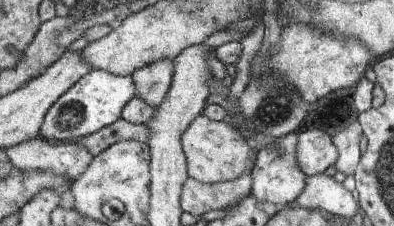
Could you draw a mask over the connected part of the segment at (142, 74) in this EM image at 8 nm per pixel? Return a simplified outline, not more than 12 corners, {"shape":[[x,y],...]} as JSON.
{"shape":[[171,59],[131,76],[134,97],[159,107],[173,79]]}

